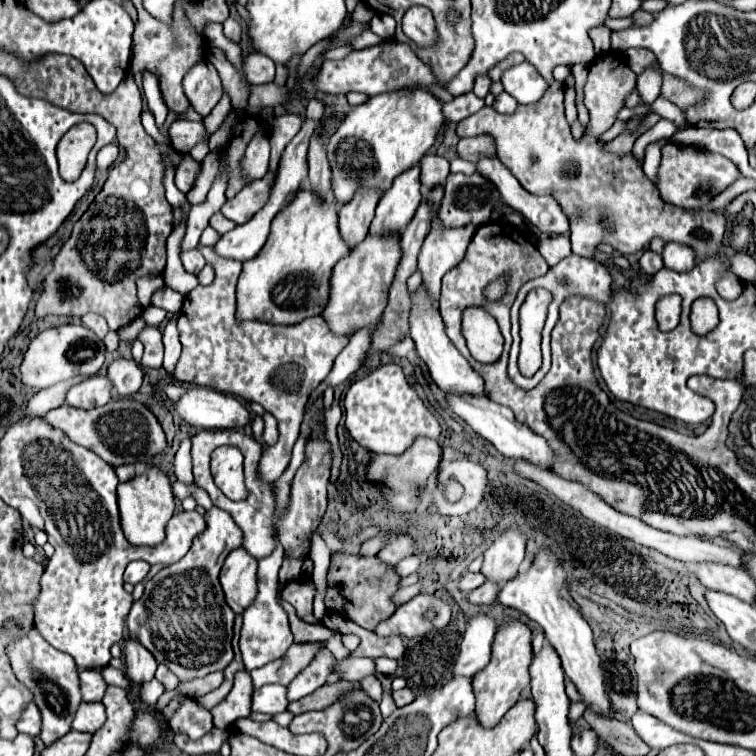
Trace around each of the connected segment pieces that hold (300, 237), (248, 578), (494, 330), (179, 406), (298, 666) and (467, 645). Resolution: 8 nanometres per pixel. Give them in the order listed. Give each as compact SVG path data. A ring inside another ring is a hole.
M312 188L298 190L294 200L272 220L270 236L256 258L246 260L238 280L238 318L272 324L296 324L324 312L332 268L350 248L340 240L340 206L332 196L318 198Z
M244 548L232 550L222 566L220 584L226 594L228 606L242 614L256 596L256 558L250 556Z
M468 306L462 314L462 334L470 348L470 354L484 364L496 362L502 354L504 338L492 314L480 306Z
M190 386L176 402L174 412L190 426L204 430L244 428L250 422L250 410L238 398L212 390Z
M292 644L286 652L286 656L258 668L252 670L252 682L254 682L254 690L264 686L264 684L282 684L288 686L294 676L308 664L308 660L314 658L316 654L316 644Z
M478 612L468 620L468 628L464 632L460 654L454 664L454 674L474 676L482 670L492 654L492 640L498 632L498 624L490 614Z

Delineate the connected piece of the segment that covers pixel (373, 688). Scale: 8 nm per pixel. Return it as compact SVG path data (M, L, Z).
M367 676L360 681L362 689L378 703L381 700L383 689L376 676Z

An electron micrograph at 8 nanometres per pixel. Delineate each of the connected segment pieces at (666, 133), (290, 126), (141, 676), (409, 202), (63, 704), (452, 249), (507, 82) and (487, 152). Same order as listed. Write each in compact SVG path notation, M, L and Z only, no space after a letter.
M662 118L651 129L646 131L635 141L632 153L637 160L642 163L645 149L651 142L656 142L663 138L671 138L679 130L681 129L673 122Z
M284 114L280 118L274 118L274 132L270 136L272 154L270 154L268 172L274 172L278 168L278 160L280 160L282 148L292 140L292 136L296 136L300 126L302 126L302 118L296 116L296 114Z
M126 640L124 648L126 648L126 676L132 682L132 686L138 688L144 682L154 680L158 666L154 656L136 640Z
M416 164L416 168L408 168L408 172L396 176L392 188L382 194L370 232L402 232L412 220L420 200L420 164Z
M32 626L26 636L12 640L6 648L6 654L10 658L16 678L34 694L34 704L40 708L40 714L42 714L40 738L48 746L54 740L62 738L66 732L70 732L74 712L82 702L76 664L72 656L62 654L60 650L52 648L46 640L42 640L40 632L36 632L36 626Z
M438 220L432 222L432 230L424 240L424 246L418 256L418 270L424 278L426 294L432 302L440 298L442 276L450 272L462 258L476 232L476 226L464 228L442 228Z
M528 62L508 68L502 76L502 84L504 90L518 100L518 104L536 104L548 90L548 82Z
M488 134L474 138L460 138L456 146L456 154L462 160L478 164L480 158L496 158L496 144L494 138Z

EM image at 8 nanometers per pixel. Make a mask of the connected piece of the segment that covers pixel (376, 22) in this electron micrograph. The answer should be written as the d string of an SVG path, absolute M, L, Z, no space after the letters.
M375 14L369 23L369 28L382 39L394 36L396 21L389 14Z

